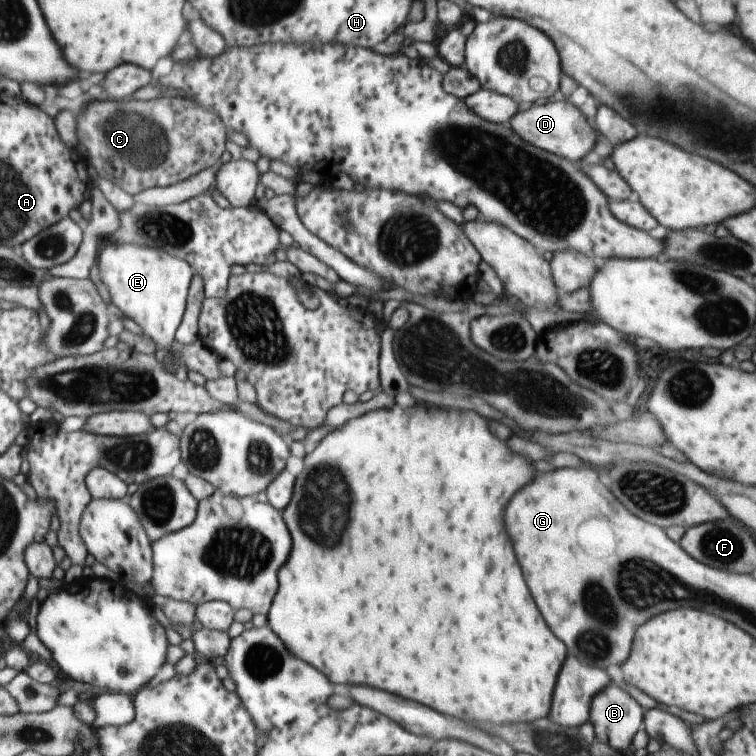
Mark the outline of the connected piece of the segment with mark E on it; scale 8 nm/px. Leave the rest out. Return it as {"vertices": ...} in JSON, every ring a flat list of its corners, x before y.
{"vertices":[[107,242,98,251,99,274,112,303,133,320,160,350,171,348,187,310,190,286,196,275,194,267,184,258,171,256,146,244]]}

